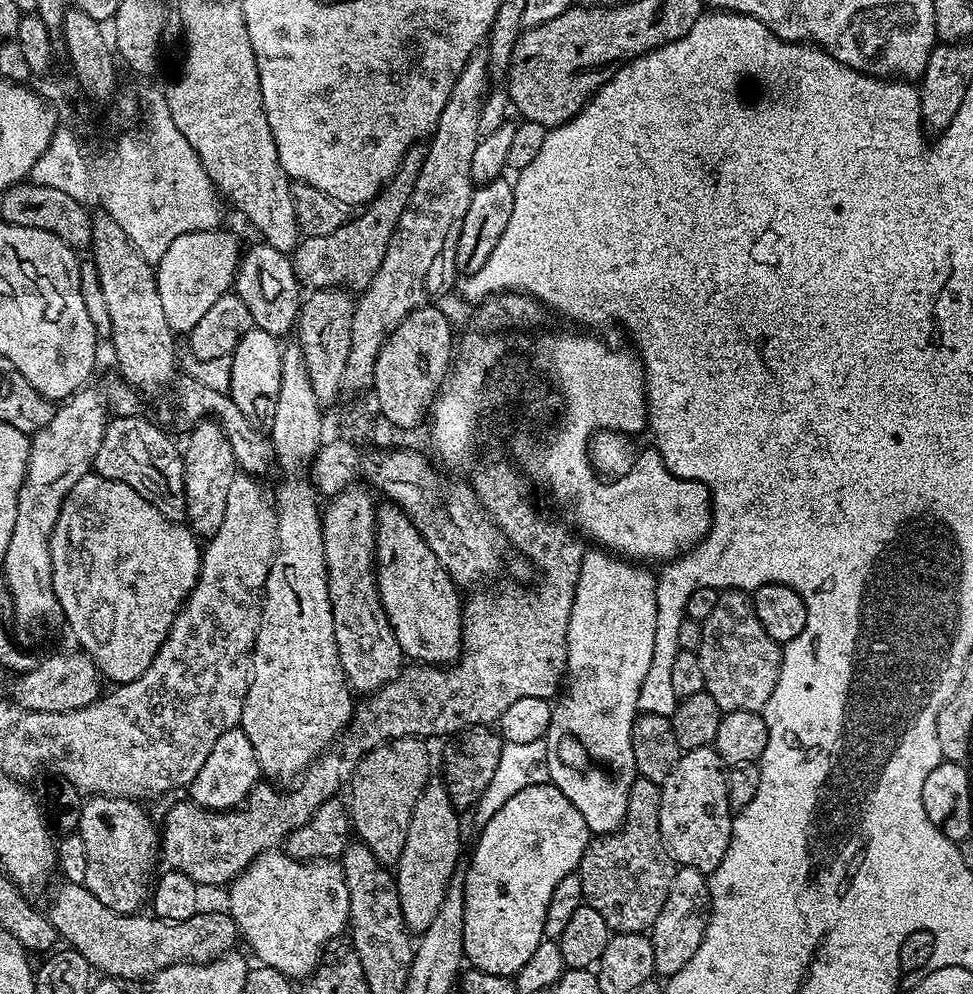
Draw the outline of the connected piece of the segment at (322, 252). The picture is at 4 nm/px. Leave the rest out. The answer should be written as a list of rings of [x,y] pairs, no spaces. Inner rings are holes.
[[[417,142],[410,146],[392,179],[384,185],[376,197],[368,201],[364,212],[353,215],[346,226],[338,226],[334,234],[304,236],[291,253],[292,266],[296,270],[296,279],[309,289],[338,288],[341,290],[363,290],[378,274],[382,258],[390,246],[390,238],[414,194],[418,174],[422,174],[422,162],[428,153],[428,144]]]

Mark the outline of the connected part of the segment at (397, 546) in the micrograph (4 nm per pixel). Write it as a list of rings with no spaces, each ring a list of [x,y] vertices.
[[[384,502],[377,507],[376,510],[376,585],[380,588],[380,597],[382,598],[382,606],[386,610],[386,618],[390,622],[390,626],[394,630],[394,634],[398,638],[398,646],[401,652],[409,661],[417,664],[434,664],[437,666],[447,666],[460,659],[460,649],[462,641],[460,635],[464,629],[464,614],[462,611],[462,596],[458,591],[455,582],[450,578],[450,574],[442,566],[442,562],[438,562],[438,558],[434,554],[434,550],[427,542],[420,537],[419,530],[414,526],[412,519],[405,514],[404,509],[398,504]]]

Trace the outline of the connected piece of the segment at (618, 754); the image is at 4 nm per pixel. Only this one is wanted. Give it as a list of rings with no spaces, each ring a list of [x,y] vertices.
[[[607,550],[585,551],[582,558],[582,570],[576,583],[574,594],[574,606],[570,614],[570,626],[568,627],[568,666],[566,669],[566,684],[562,695],[559,697],[560,705],[557,703],[552,710],[552,721],[548,727],[546,743],[546,758],[548,759],[548,779],[574,806],[578,806],[578,814],[586,818],[586,826],[589,833],[607,834],[617,832],[626,818],[626,806],[630,798],[630,786],[638,779],[636,763],[634,762],[634,750],[632,749],[632,723],[638,715],[638,694],[642,690],[642,678],[646,678],[646,670],[650,670],[650,662],[654,658],[654,626],[658,622],[658,606],[656,605],[656,589],[658,587],[657,577],[647,572],[647,567],[633,562],[627,558],[621,558]]]

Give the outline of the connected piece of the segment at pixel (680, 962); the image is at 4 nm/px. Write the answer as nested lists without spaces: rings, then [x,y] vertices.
[[[677,867],[674,882],[670,882],[670,894],[666,894],[666,902],[650,929],[654,966],[661,977],[671,978],[678,974],[678,970],[682,970],[682,966],[694,958],[706,934],[709,911],[708,876],[693,868]]]

